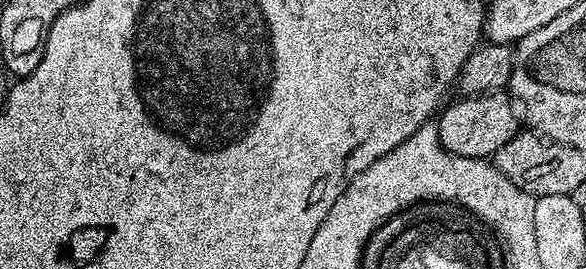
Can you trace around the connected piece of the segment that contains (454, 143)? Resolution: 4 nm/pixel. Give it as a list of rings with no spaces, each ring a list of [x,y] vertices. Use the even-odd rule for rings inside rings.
[[[503,92],[473,94],[460,99],[460,102],[453,103],[451,107],[448,105],[438,115],[439,143],[457,156],[490,159],[509,140],[513,140],[520,129],[521,122],[517,117],[516,107],[512,99]]]

